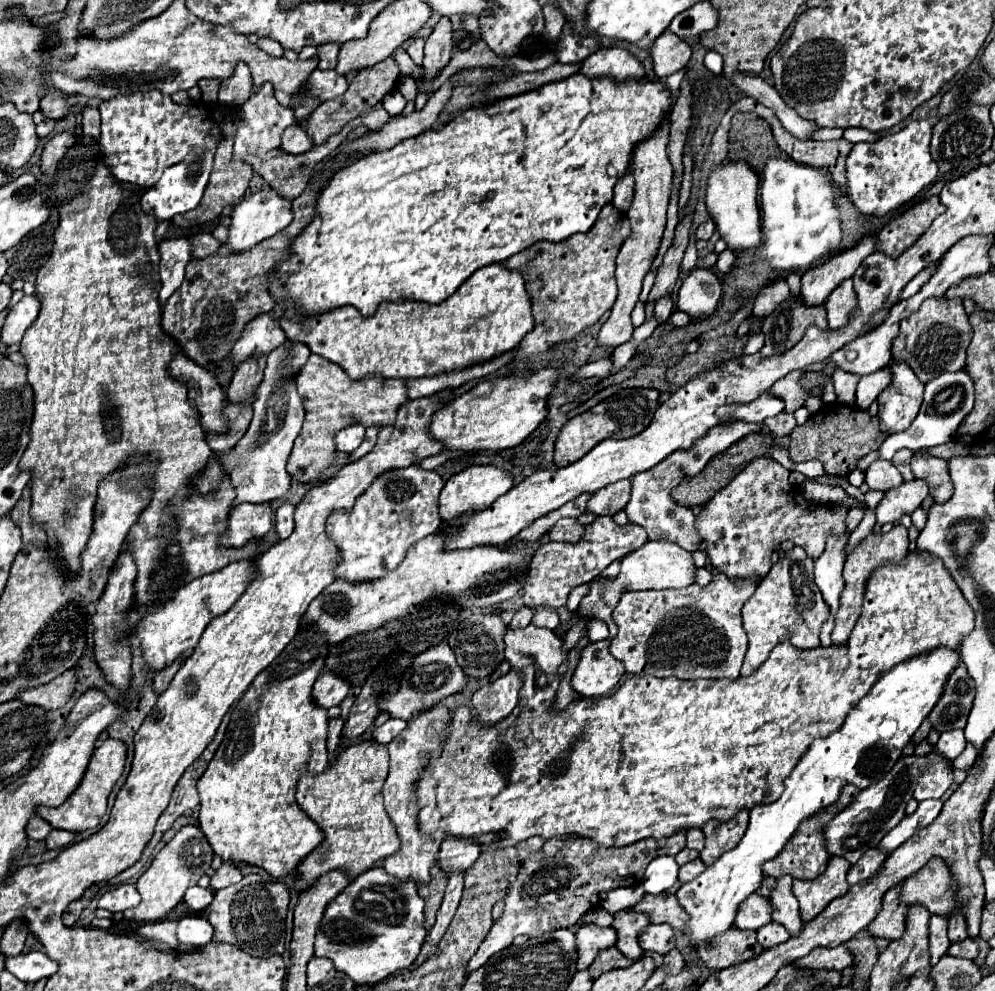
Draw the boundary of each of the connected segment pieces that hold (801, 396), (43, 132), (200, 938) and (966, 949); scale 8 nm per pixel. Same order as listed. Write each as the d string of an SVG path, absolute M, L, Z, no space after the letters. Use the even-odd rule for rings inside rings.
M793 370L793 372L789 372L787 376L783 376L781 380L777 380L777 382L767 390L769 394L773 394L773 396L785 400L785 412L795 412L797 408L801 408L803 402L805 402L805 398L809 396L809 392L803 390L801 384L799 384L801 376L803 376L801 370Z
M35 112L35 114L33 114L33 120L35 120L35 124L37 124L37 136L39 136L39 138L49 136L49 134L53 132L53 128L55 128L55 120L43 116L43 112Z
M185 916L179 920L177 938L181 944L201 948L213 940L213 926L201 916Z
M967 938L963 942L953 942L949 946L947 956L957 956L957 958L969 958L969 960L973 960L977 956L977 944L971 938Z

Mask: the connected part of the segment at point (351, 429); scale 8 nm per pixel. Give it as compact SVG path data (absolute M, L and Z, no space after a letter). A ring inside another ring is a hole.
M361 424L347 426L335 434L335 446L339 452L351 454L363 442L363 436L365 436L365 428Z

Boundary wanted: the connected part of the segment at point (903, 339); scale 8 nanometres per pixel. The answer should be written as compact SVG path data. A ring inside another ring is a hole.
M927 298L917 312L901 320L899 336L893 342L893 362L907 364L917 378L927 384L943 372L957 372L965 366L965 352L971 342L971 324L963 308L963 300Z

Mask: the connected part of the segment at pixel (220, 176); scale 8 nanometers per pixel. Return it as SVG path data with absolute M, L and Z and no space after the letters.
M223 162L221 168L215 168L209 178L209 188L205 188L205 196L201 204L187 214L175 216L171 222L179 228L189 228L195 224L203 224L213 220L221 214L223 206L239 204L249 180L251 180L253 168L247 162Z

